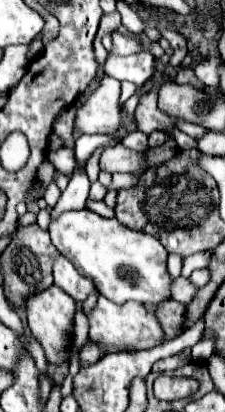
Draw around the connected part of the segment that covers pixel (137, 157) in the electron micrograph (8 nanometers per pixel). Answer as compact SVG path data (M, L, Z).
M124 144L106 146L100 154L100 170L104 172L142 172L148 168L148 160L144 152L136 152L126 148Z

